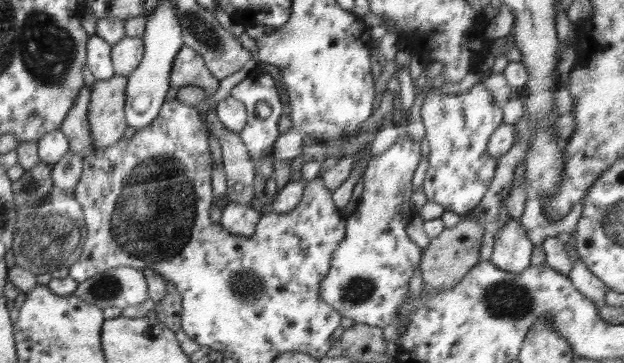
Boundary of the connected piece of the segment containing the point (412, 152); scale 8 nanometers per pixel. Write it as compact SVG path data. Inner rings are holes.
M401 132L397 142L380 156L370 158L368 166L364 169L361 198L351 216L344 220L346 235L333 252L330 268L320 282L319 292L320 298L326 304L337 310L342 317L351 318L355 323L369 324L382 329L396 323L398 307L409 294L408 282L419 266L424 251L406 235L406 227L415 213L411 203L411 180L421 160L421 142L411 140Z

